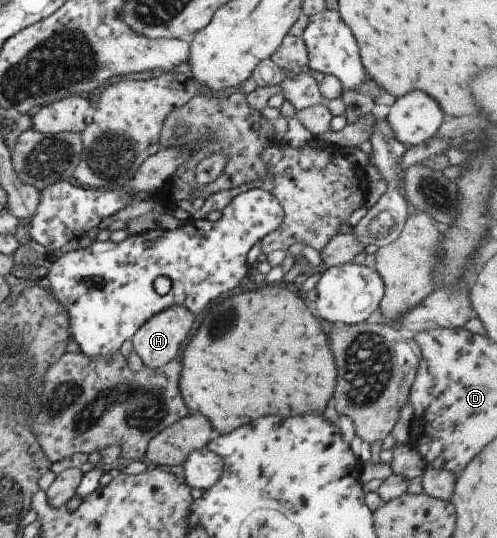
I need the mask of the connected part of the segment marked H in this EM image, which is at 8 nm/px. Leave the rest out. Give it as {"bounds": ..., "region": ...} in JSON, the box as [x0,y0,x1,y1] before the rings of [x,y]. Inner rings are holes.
{"bounds":[132,305,193,369],"region":[[[171,305],[141,324],[132,336],[132,349],[142,364],[153,369],[172,361],[191,330],[193,317],[184,306]]]}

